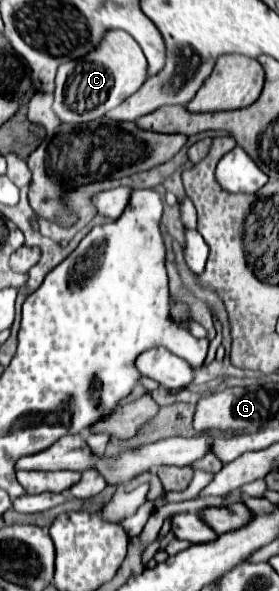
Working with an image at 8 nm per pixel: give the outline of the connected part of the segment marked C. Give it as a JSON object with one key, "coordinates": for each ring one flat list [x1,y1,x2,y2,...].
{"coordinates":[[108,31,98,49,80,61,60,65,54,91,54,113,62,123,88,123,104,117,146,81,146,59,140,45,124,31]]}

